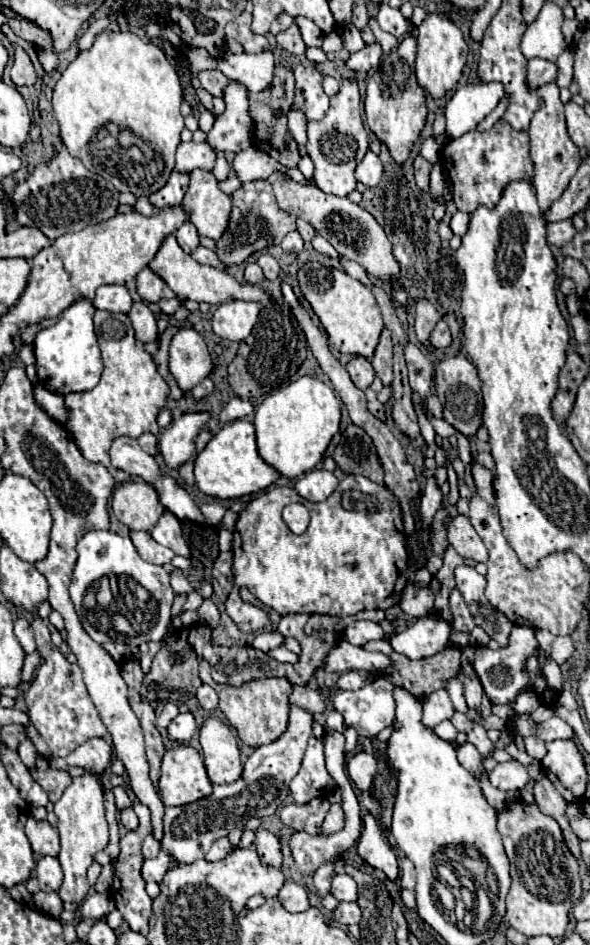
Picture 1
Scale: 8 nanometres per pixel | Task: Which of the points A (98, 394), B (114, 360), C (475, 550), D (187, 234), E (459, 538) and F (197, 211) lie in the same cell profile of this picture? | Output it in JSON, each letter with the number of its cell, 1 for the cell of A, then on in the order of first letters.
{"A":1,"B":1,"C":2,"D":3,"E":2,"F":4}

